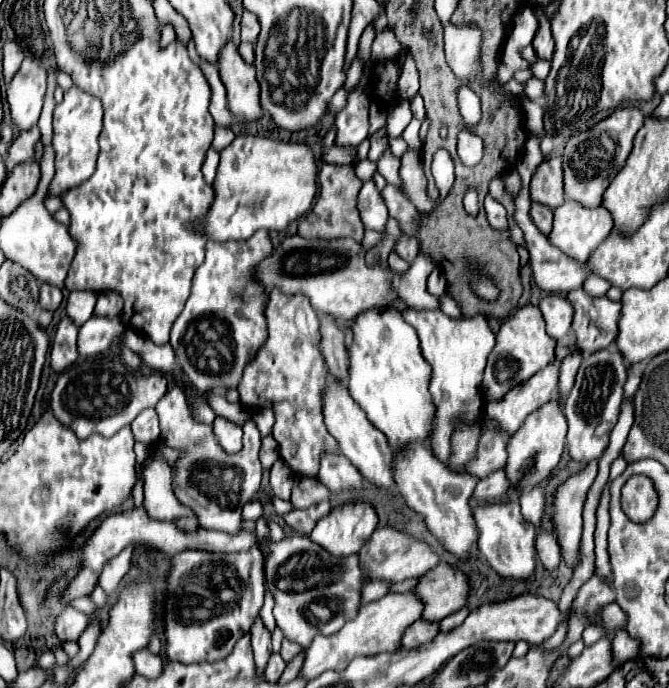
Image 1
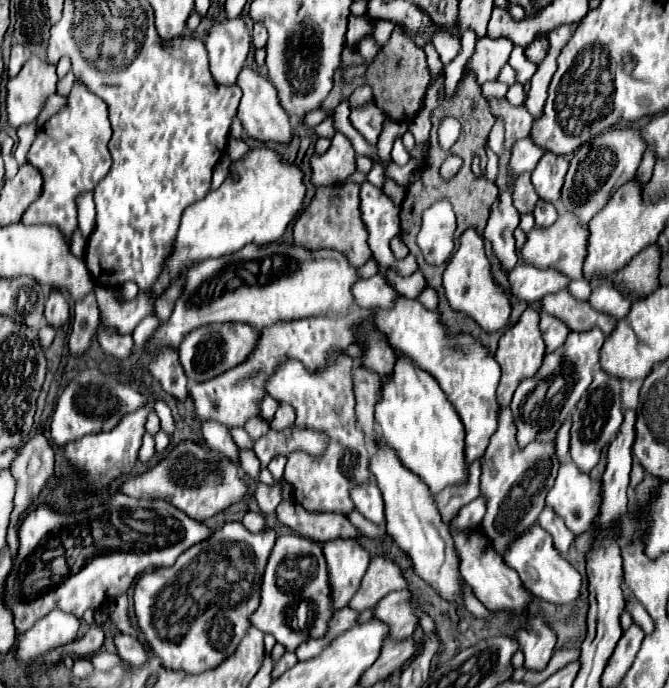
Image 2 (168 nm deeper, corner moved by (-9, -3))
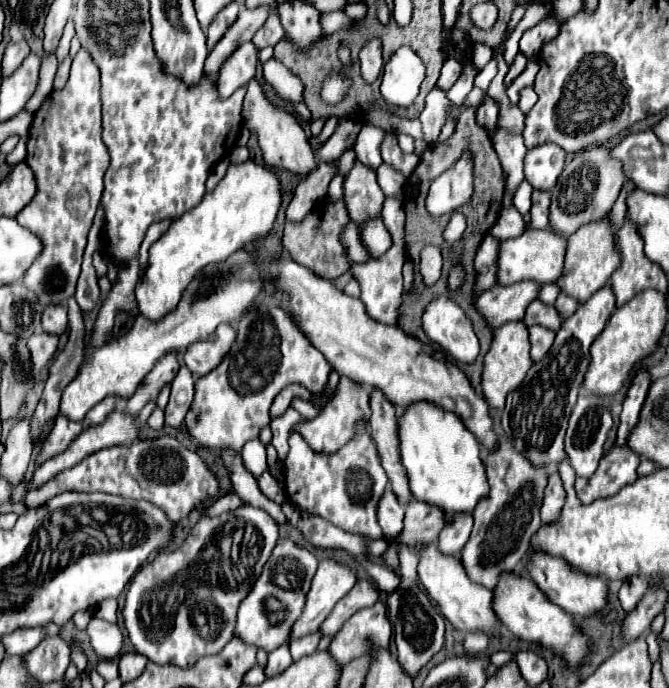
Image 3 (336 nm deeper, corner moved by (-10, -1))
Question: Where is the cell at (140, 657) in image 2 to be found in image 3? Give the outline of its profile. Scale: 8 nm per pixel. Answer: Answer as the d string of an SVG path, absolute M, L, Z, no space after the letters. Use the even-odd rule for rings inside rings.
M91 618L87 624L87 634L91 638L93 650L103 660L113 660L123 646L123 634L117 624L109 624L101 618Z

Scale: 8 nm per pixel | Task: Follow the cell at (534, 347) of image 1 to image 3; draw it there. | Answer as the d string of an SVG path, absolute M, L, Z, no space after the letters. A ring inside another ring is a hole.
M507 322L499 330L493 332L493 342L491 342L489 352L485 354L483 374L481 374L483 396L493 410L497 410L497 412L503 410L505 396L523 382L531 364L533 362L529 356L529 334L527 334L527 326L523 322Z

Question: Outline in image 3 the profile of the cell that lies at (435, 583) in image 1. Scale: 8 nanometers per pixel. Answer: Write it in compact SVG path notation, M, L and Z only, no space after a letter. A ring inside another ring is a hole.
M377 602L353 614L353 618L349 618L333 636L327 650L331 650L331 658L335 658L339 666L345 666L353 658L367 654L371 644L389 648L389 638L391 624L387 620L385 604Z

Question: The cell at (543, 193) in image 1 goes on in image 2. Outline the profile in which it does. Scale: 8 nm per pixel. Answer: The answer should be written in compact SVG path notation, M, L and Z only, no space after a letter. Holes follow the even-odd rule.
M546 152L532 172L532 184L536 194L546 202L558 204L558 196L562 192L566 172L568 172L566 158Z

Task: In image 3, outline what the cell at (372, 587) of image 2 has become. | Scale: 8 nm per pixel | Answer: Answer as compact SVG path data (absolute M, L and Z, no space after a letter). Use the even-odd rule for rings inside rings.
M359 580L349 590L349 594L345 598L341 598L341 602L333 608L333 612L321 624L321 628L319 628L321 638L333 636L335 630L339 630L347 618L351 618L355 612L359 612L359 610L369 608L371 604L375 604L377 598L379 598L379 594L373 590L373 586L367 580Z

